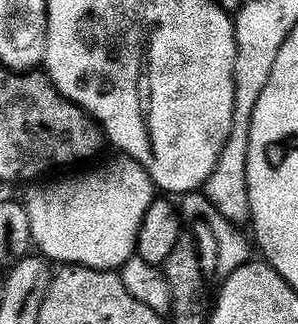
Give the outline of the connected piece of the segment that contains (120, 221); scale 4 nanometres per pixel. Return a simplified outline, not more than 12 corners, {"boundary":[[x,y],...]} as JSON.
{"boundary":[[124,154],[23,196],[46,261],[117,270],[155,185]]}

